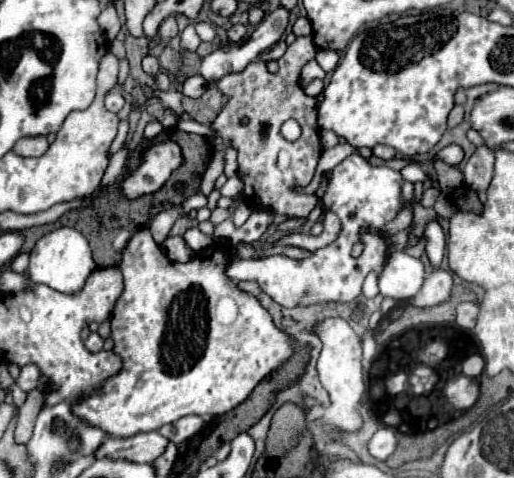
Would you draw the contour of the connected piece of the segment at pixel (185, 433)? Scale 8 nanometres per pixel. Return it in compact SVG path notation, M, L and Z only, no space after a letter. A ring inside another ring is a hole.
M184 416L172 424L166 424L160 428L160 434L166 436L170 442L180 444L182 440L192 438L200 428L204 426L204 420L200 416Z

